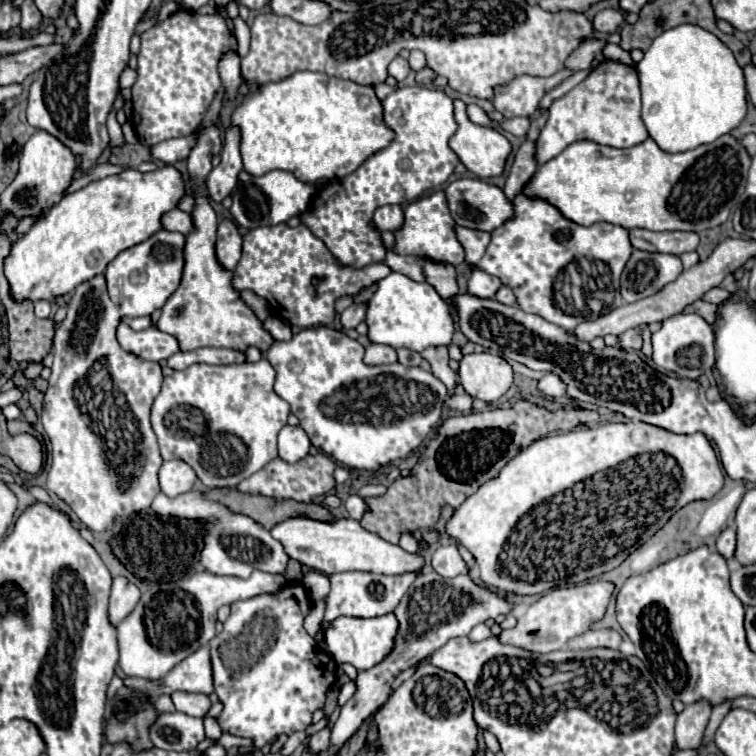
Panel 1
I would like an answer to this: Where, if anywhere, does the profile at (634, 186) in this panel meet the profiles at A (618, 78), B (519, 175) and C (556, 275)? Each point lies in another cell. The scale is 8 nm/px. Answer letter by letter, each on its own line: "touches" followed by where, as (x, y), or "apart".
A: touches (593, 142)
B: touches (528, 178)
C: touches (569, 219)

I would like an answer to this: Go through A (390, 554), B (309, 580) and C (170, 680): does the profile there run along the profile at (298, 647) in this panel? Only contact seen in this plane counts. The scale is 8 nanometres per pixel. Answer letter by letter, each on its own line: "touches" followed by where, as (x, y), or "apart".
A: apart
B: touches (306, 590)
C: touches (210, 667)

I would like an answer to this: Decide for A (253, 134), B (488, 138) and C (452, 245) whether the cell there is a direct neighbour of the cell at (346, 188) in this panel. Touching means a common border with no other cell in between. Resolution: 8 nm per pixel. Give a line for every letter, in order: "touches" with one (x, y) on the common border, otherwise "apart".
A: touches (374, 152)
B: touches (451, 148)
C: touches (422, 195)

